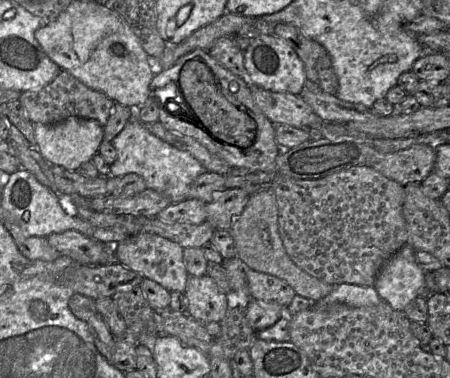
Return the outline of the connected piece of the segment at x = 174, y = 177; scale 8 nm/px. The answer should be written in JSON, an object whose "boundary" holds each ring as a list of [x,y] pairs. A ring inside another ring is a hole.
{"boundary":[[[132,106],[133,116],[122,131],[112,141],[117,151],[117,159],[110,166],[110,175],[122,177],[136,174],[144,179],[148,189],[166,196],[171,203],[188,199],[191,184],[206,172],[201,163],[189,152],[180,150],[153,135],[139,120],[139,107]]]}

